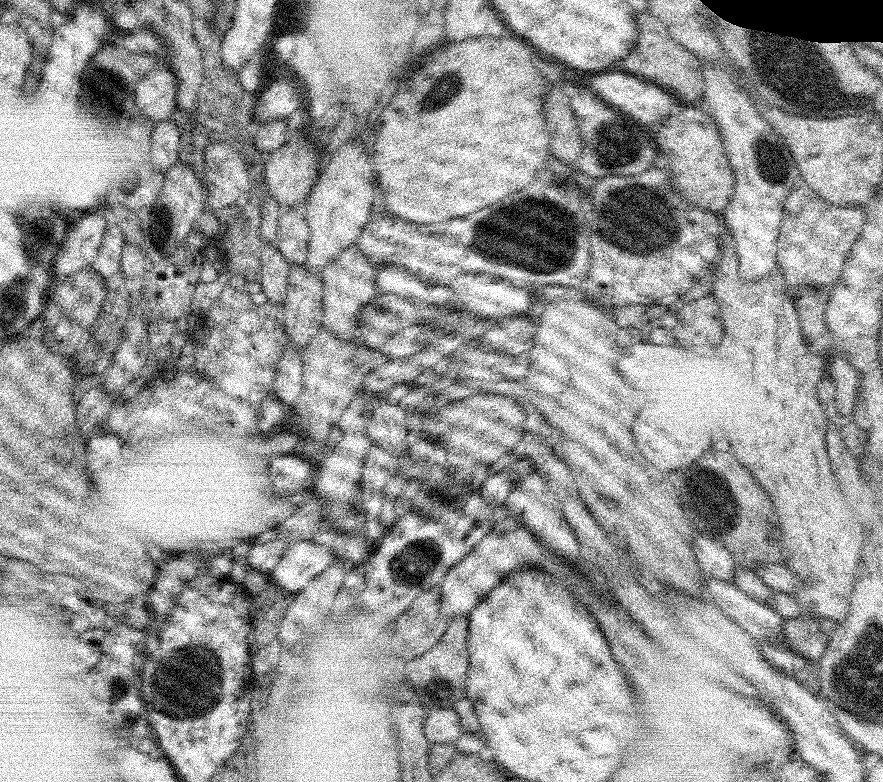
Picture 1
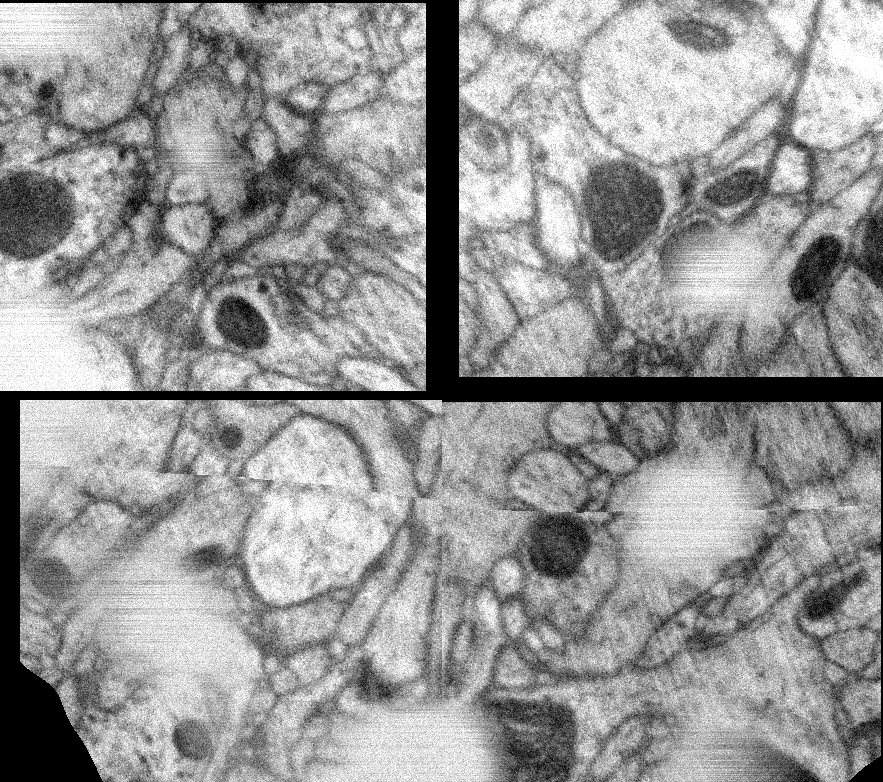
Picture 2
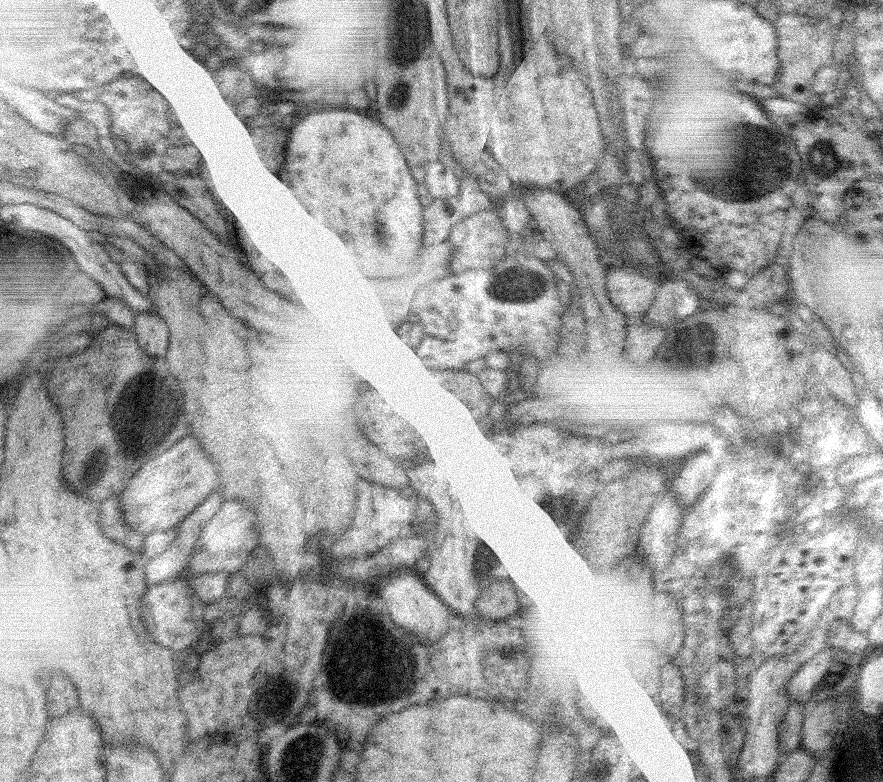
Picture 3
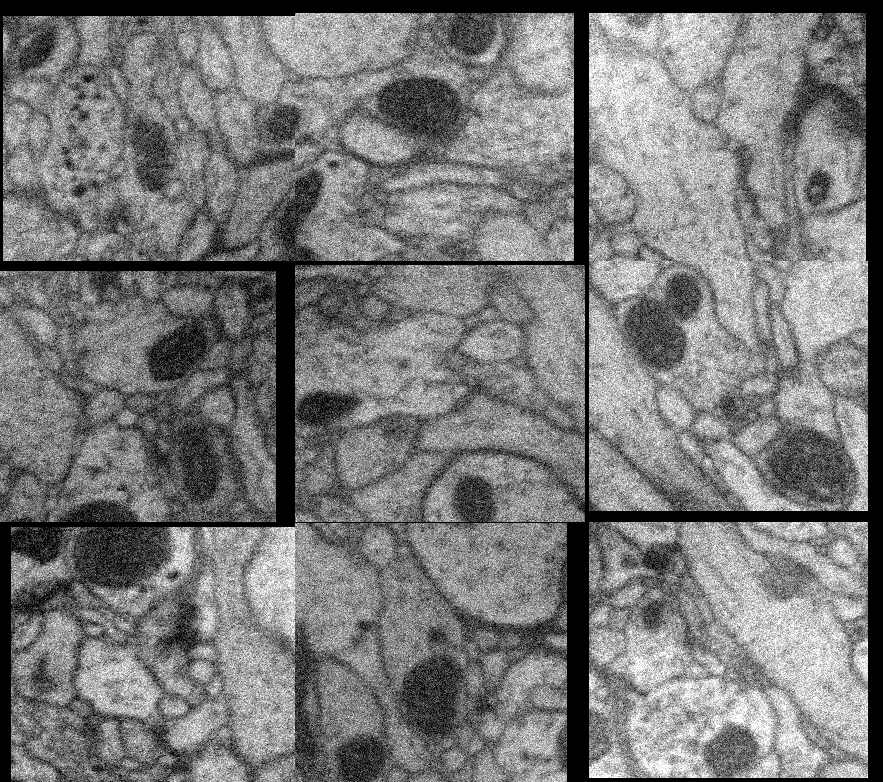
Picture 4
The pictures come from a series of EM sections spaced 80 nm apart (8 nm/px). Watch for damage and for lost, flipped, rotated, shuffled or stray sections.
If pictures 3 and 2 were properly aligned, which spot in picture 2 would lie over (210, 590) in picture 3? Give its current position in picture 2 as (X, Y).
(612, 410)

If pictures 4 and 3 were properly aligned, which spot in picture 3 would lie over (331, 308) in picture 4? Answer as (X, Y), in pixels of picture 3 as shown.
(522, 384)

